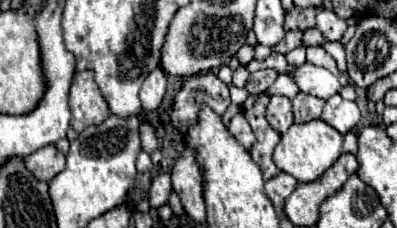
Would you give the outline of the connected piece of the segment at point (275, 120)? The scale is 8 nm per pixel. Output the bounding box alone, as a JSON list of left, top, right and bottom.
[267,97,293,135]

